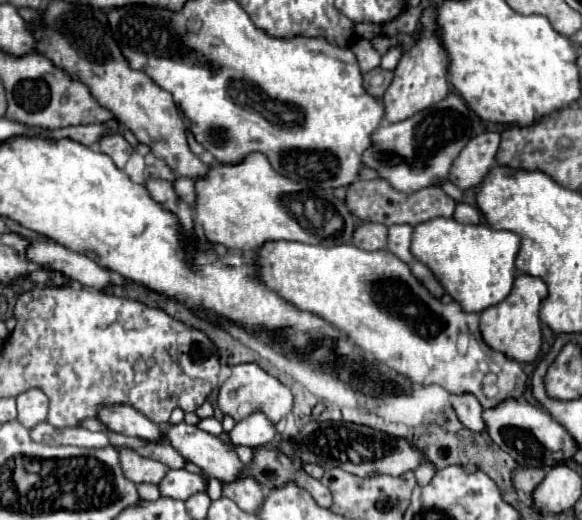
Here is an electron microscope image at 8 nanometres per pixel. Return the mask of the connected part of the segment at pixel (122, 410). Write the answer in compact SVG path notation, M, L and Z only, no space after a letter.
M104 405L100 409L98 417L110 431L128 435L128 437L140 437L144 441L164 441L164 429L144 417L138 409L132 409L130 405Z

